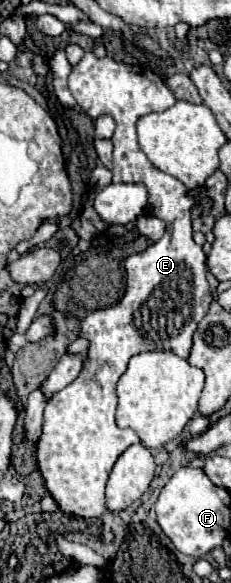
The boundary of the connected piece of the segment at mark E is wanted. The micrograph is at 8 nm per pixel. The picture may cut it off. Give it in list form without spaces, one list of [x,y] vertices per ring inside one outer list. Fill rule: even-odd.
[[[92,51],[84,53],[84,57],[72,67],[68,87],[80,105],[80,109],[90,115],[92,119],[98,119],[100,115],[112,115],[116,121],[116,131],[112,135],[112,145],[114,145],[114,169],[112,169],[112,181],[114,183],[142,183],[148,191],[148,211],[166,223],[166,233],[158,243],[152,243],[146,251],[138,253],[136,257],[128,257],[124,267],[126,267],[126,293],[120,303],[92,311],[84,321],[82,321],[82,337],[90,339],[90,349],[88,349],[88,361],[82,369],[82,373],[66,385],[62,391],[58,391],[46,405],[44,411],[44,427],[42,435],[38,439],[36,447],[36,457],[38,457],[38,467],[40,473],[46,481],[46,487],[50,495],[56,499],[60,509],[64,513],[72,513],[76,517],[100,517],[108,507],[106,507],[106,483],[108,475],[116,463],[116,459],[132,445],[138,443],[138,435],[130,429],[122,429],[116,425],[114,411],[118,405],[118,395],[116,395],[116,383],[124,375],[126,365],[132,355],[142,353],[142,351],[154,351],[154,349],[166,349],[170,351],[172,347],[186,347],[180,349],[184,357],[190,355],[192,347],[192,335],[200,323],[200,319],[206,315],[210,303],[214,301],[214,295],[210,291],[210,285],[206,281],[206,255],[200,245],[194,243],[192,239],[192,209],[200,203],[198,197],[190,193],[190,189],[180,183],[176,177],[166,175],[158,171],[144,155],[144,151],[138,147],[138,135],[136,135],[136,123],[142,119],[142,115],[148,113],[162,113],[170,109],[176,99],[174,93],[166,87],[160,75],[152,73],[150,69],[142,69],[136,65],[126,65],[120,61],[114,61],[112,57],[96,57]]]

